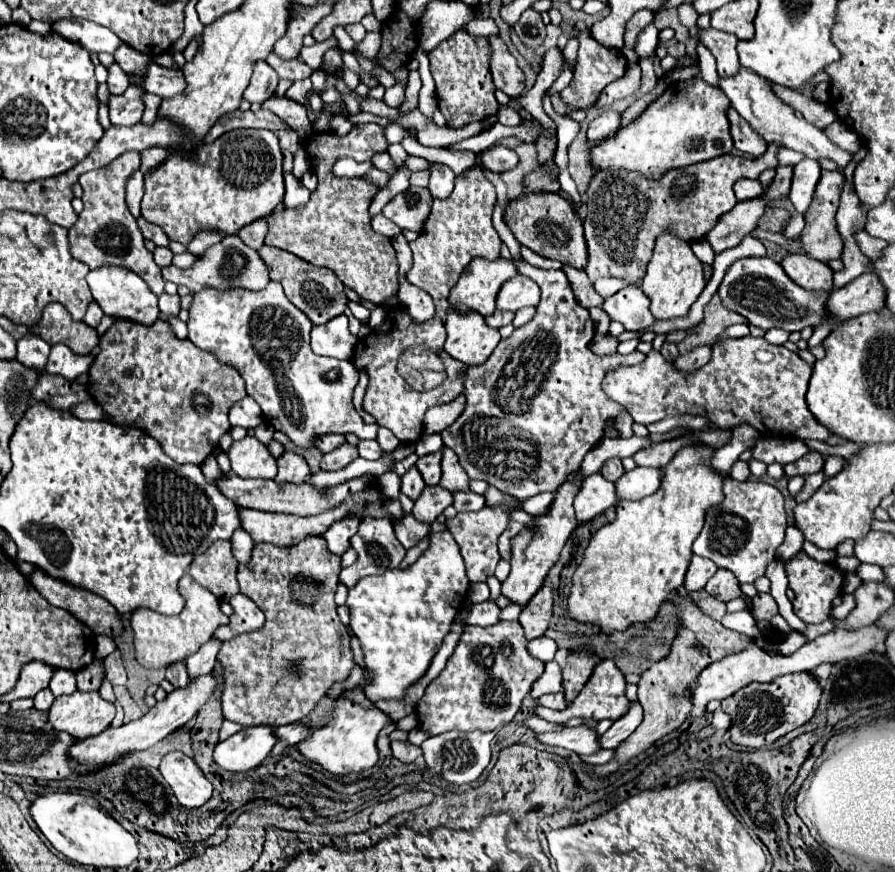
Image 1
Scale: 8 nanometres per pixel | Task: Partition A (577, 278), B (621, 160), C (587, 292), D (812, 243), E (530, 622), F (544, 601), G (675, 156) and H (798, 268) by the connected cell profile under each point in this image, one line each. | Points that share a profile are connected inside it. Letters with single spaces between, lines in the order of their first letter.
A C
B G
D
E F
H

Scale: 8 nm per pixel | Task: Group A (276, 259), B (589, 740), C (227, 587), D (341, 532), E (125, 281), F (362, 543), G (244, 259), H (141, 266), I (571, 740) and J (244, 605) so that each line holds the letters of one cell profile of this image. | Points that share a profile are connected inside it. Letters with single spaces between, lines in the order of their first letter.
A
B I
C
D
E
F
G
H
J

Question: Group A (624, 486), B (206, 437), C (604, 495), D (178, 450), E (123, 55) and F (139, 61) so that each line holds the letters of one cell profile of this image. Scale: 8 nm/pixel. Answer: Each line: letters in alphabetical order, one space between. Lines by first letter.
A
B D
C
E F

